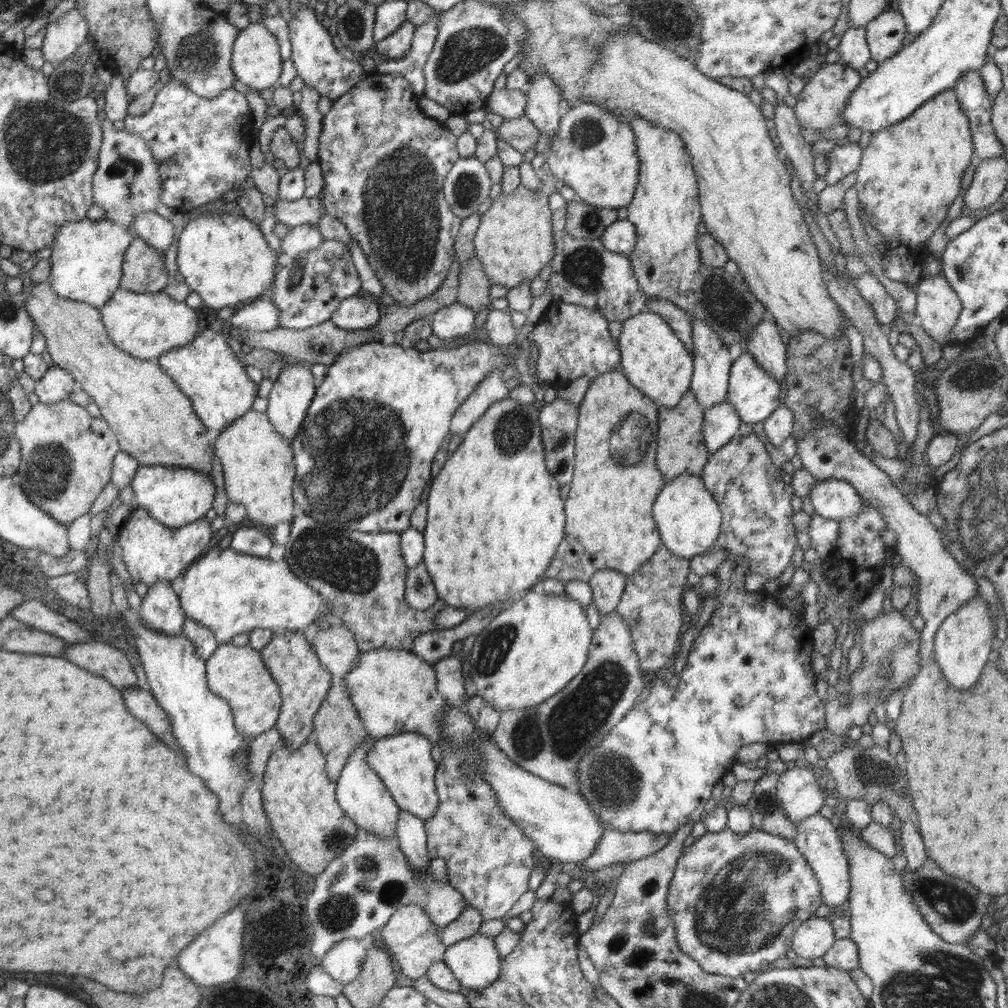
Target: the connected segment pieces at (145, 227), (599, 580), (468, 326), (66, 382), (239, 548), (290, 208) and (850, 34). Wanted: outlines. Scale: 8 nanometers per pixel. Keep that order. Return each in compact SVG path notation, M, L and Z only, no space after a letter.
M155 212L138 214L138 218L133 222L133 227L137 230L138 237L143 238L164 256L176 236L176 230L171 220L159 216Z
M598 570L589 580L593 604L601 616L616 611L626 587L627 577L614 570Z
M456 301L442 307L430 316L433 335L440 340L468 338L474 330L475 314L468 307Z
M58 366L48 367L44 376L37 380L34 392L40 403L57 403L69 398L75 380L72 375Z
M242 527L232 533L232 542L229 547L240 554L268 558L275 544L270 532L262 527Z
M304 195L296 201L278 200L274 204L273 214L278 223L281 222L290 227L300 225L316 227L320 218L326 214L326 210L319 196Z
M849 27L841 36L838 47L845 65L856 71L866 67L866 64L871 61L865 32L865 27Z

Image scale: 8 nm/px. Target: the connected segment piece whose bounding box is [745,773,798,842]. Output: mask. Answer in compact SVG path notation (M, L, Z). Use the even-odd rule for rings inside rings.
M768 773L755 782L752 796L745 804L752 815L752 827L775 835L783 836L789 841L795 839L798 826L788 817L781 807L776 794L779 774Z

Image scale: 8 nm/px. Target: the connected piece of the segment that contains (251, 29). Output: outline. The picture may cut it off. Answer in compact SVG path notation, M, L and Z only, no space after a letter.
M250 23L236 37L232 51L232 71L242 84L260 92L277 86L283 61L277 38L261 23Z

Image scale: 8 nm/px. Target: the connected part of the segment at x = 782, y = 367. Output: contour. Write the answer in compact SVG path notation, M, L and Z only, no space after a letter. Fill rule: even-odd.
M762 321L749 330L747 352L780 383L787 375L787 351L776 324Z

